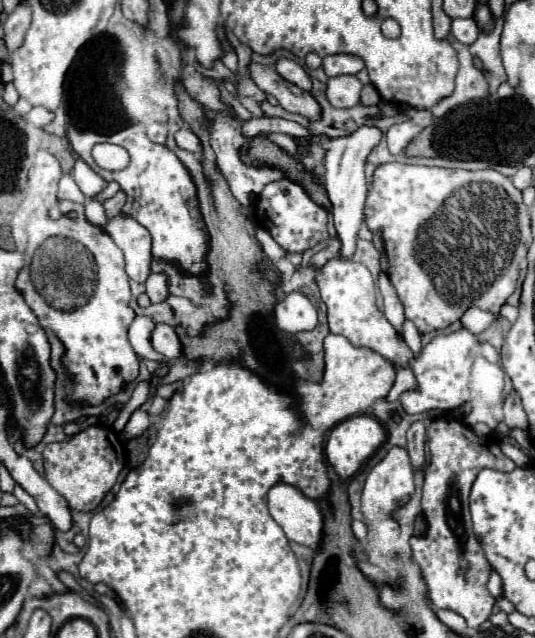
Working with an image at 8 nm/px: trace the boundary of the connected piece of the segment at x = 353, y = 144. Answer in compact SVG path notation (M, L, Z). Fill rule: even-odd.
M360 126L356 134L348 134L344 138L332 138L332 142L316 142L320 148L324 148L326 156L322 160L324 164L324 186L328 192L328 198L332 202L332 216L334 216L334 226L336 232L342 240L342 256L348 258L352 256L356 248L356 236L364 218L364 200L368 194L366 186L366 174L364 166L368 160L368 154L380 144L384 132L378 126Z

